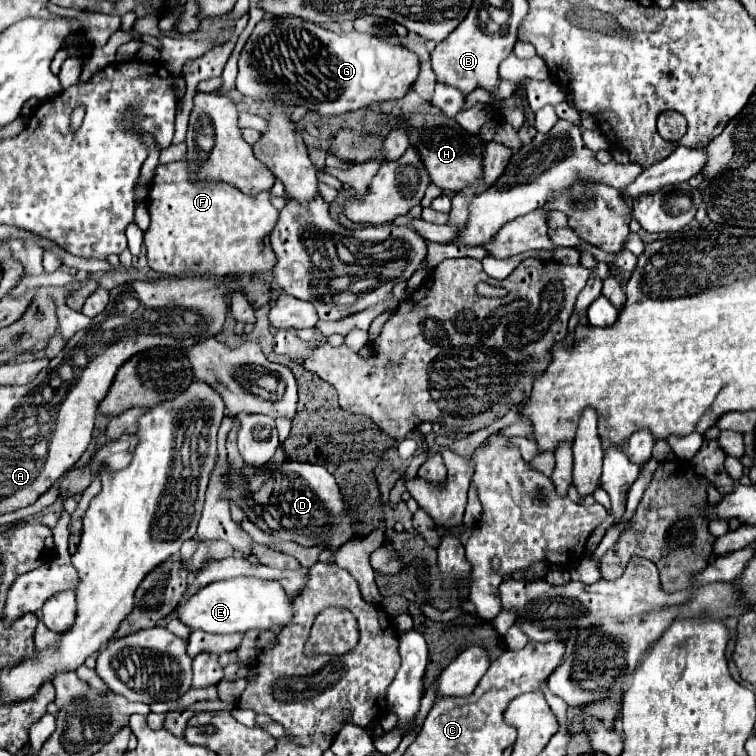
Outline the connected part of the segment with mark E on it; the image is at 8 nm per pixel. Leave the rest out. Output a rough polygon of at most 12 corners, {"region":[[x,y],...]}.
{"region":[[280,581],[206,585],[176,613],[190,629],[286,627],[294,603]]}

